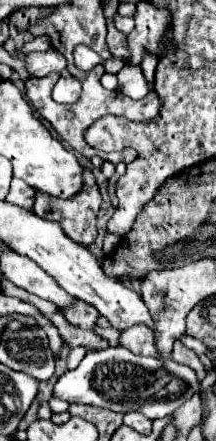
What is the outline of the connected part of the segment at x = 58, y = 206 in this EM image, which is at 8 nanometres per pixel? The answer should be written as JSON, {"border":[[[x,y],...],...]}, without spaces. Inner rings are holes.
{"border":[[[85,168],[85,188],[81,196],[75,196],[73,200],[57,200],[55,196],[45,196],[43,192],[37,192],[33,212],[45,220],[59,222],[63,232],[77,240],[79,244],[89,246],[97,238],[97,212],[101,208],[101,194],[95,184],[93,172]]]}

